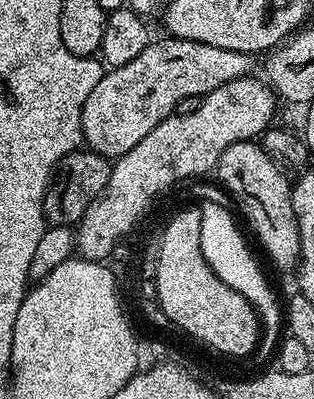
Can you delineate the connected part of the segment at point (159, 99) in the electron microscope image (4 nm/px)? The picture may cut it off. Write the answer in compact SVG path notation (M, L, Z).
M163 36L149 41L148 47L130 64L113 66L94 84L94 92L86 96L86 104L82 108L83 141L87 149L100 154L103 158L115 160L121 158L138 140L146 136L163 118L175 111L176 106L186 96L203 96L212 93L214 88L226 84L235 78L243 78L249 73L254 60L251 53L228 51L226 48L216 48L211 44L196 43L194 40Z

